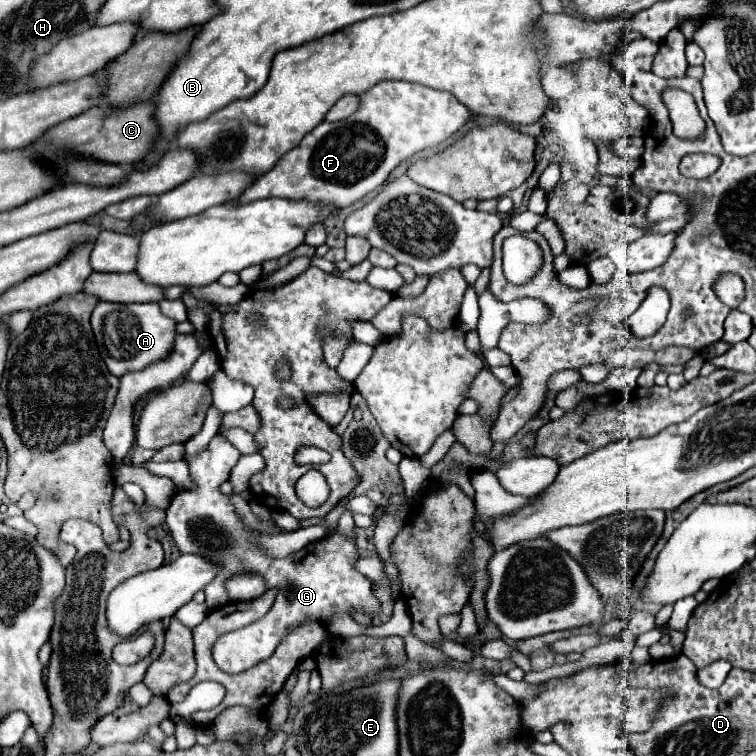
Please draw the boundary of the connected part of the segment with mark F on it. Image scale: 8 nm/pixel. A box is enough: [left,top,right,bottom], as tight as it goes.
[236,80,472,206]

